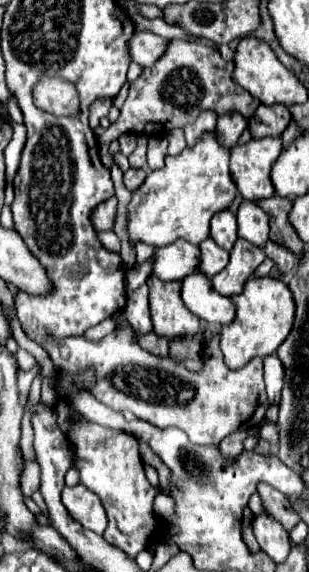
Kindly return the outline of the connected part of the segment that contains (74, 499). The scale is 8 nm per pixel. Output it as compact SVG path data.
M76 484L74 488L62 490L62 504L66 506L68 514L78 520L86 530L92 530L96 534L102 534L106 528L106 512L100 504L100 498L84 488L82 484Z

